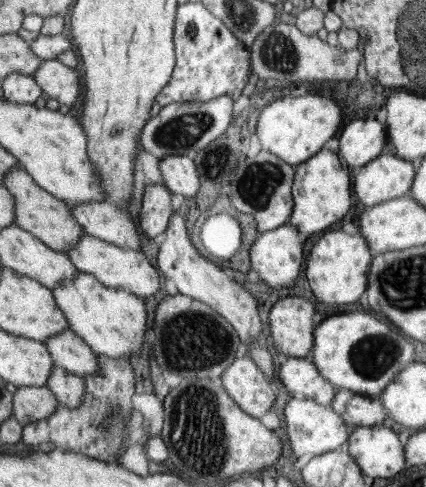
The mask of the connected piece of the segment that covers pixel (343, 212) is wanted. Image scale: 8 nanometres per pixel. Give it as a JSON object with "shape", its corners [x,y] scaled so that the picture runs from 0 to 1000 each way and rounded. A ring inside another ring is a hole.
{"shape":[[[761,306],[742,314],[728,329],[695,341],[692,363],[692,435],[676,458],[695,464],[707,478],[742,478],[756,470],[784,470],[789,454],[808,454],[817,437],[826,437],[826,421],[840,409],[833,398],[833,347],[798,322],[796,314]]]}

